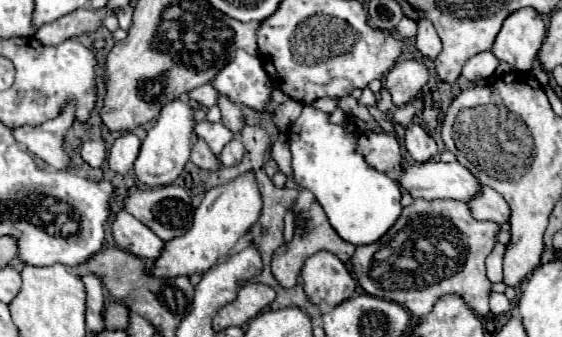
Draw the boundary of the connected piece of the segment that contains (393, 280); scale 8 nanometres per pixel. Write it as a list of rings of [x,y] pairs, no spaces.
[[[417,198],[411,206],[403,208],[397,222],[387,230],[387,234],[365,246],[357,246],[355,256],[351,258],[353,274],[359,282],[359,286],[377,298],[391,300],[413,312],[417,318],[425,318],[435,302],[447,294],[461,296],[467,300],[467,306],[477,316],[487,318],[489,316],[489,294],[491,294],[491,282],[485,276],[485,258],[491,254],[493,246],[497,244],[499,224],[491,222],[479,222],[471,216],[471,208],[465,202],[457,200],[423,200]]]

